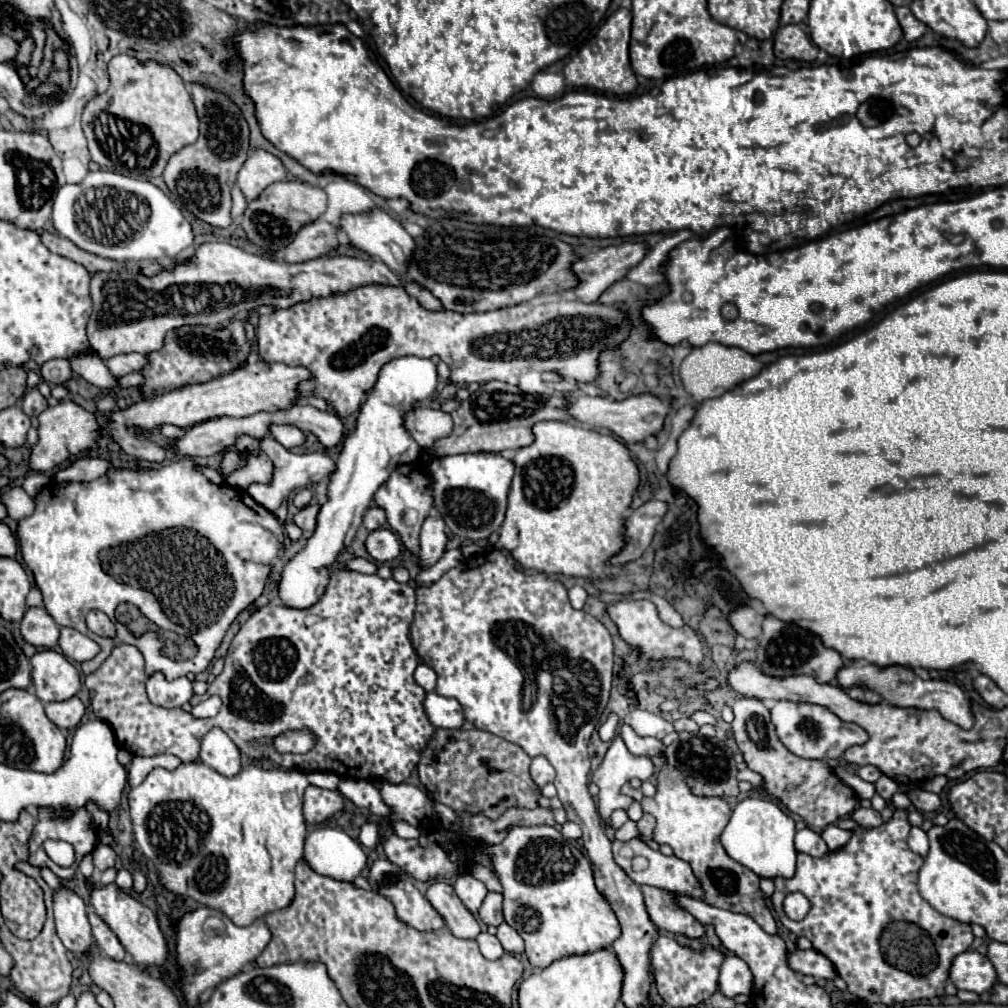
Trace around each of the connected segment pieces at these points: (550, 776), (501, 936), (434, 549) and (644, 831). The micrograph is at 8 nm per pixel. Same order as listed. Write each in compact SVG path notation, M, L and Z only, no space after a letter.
M544 756L532 758L530 774L532 774L532 778L534 778L534 782L538 786L544 786L548 782L554 782L554 768L552 768L552 764Z
M502 922L500 926L498 926L498 932L496 932L496 938L500 940L500 944L502 944L502 948L506 950L506 952L524 952L524 940L518 936L518 932L514 930L514 928L510 928L506 922Z
M428 516L420 530L420 550L418 556L422 566L432 566L446 550L446 524L440 516Z
M644 814L638 822L636 822L636 826L638 826L638 838L642 838L642 840L652 840L652 832L654 832L654 824L656 824L656 820L654 820L654 816L650 816L650 814Z

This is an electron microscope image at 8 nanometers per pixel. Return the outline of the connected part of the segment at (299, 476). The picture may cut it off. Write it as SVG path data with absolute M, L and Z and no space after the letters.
M264 438L262 440L262 450L270 456L270 460L274 462L274 472L272 472L272 480L270 480L270 484L250 484L248 486L248 494L260 504L260 506L264 506L266 510L270 510L270 512L274 512L276 508L280 508L280 504L282 502L286 502L288 498L290 498L290 494L292 492L296 492L296 490L300 490L300 488L306 488L306 486L310 486L310 484L317 484L316 491L319 495L318 506L321 506L326 502L326 490L328 487L328 476L334 472L334 468L336 468L336 464L334 464L334 460L328 456L328 454L318 454L318 452L314 452L314 454L296 454L296 452L290 452L290 450L286 450L282 444L278 444L274 438Z

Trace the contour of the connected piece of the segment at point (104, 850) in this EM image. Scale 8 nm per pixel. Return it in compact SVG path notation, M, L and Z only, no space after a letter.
M98 846L96 850L94 850L94 866L98 868L98 870L106 870L106 868L110 868L110 866L114 866L114 862L116 862L116 852L110 848L110 846Z

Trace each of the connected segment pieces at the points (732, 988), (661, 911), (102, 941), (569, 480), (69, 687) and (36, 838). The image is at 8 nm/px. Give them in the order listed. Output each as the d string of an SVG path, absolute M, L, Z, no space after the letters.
M726 956L722 968L720 968L720 992L728 998L734 998L738 994L752 994L752 972L750 966L738 958L738 956Z
M642 886L644 904L652 918L652 922L670 934L684 934L688 938L700 938L704 934L704 926L690 916L684 908L674 904L674 894L656 886Z
M88 908L88 920L90 920L92 936L94 936L96 944L98 944L98 948L100 948L106 956L110 956L110 958L114 958L114 960L124 960L126 950L122 948L120 940L114 936L114 932L108 928L108 924L106 924L94 910L90 910L90 908Z
M538 422L534 426L534 444L520 448L514 456L514 464L516 464L516 472L514 472L514 480L508 493L508 505L505 513L504 524L500 528L500 537L498 542L493 546L496 548L506 548L520 564L522 568L532 568L544 574L562 574L562 576L572 576L572 578L598 578L604 568L610 564L608 560L612 556L616 556L624 544L626 544L626 536L624 536L624 512L628 510L628 506L632 504L632 496L640 484L640 470L638 464L632 460L628 448L618 442L614 436L610 434L598 434L594 430L582 428L580 424L568 424L568 422Z
M54 650L36 652L30 658L34 694L42 702L60 702L78 694L80 674L68 658Z
M38 808L38 822L34 826L30 842L42 842L48 838L64 840L74 846L76 862L96 846L96 824L86 808L78 808L74 816L58 816L54 808Z

